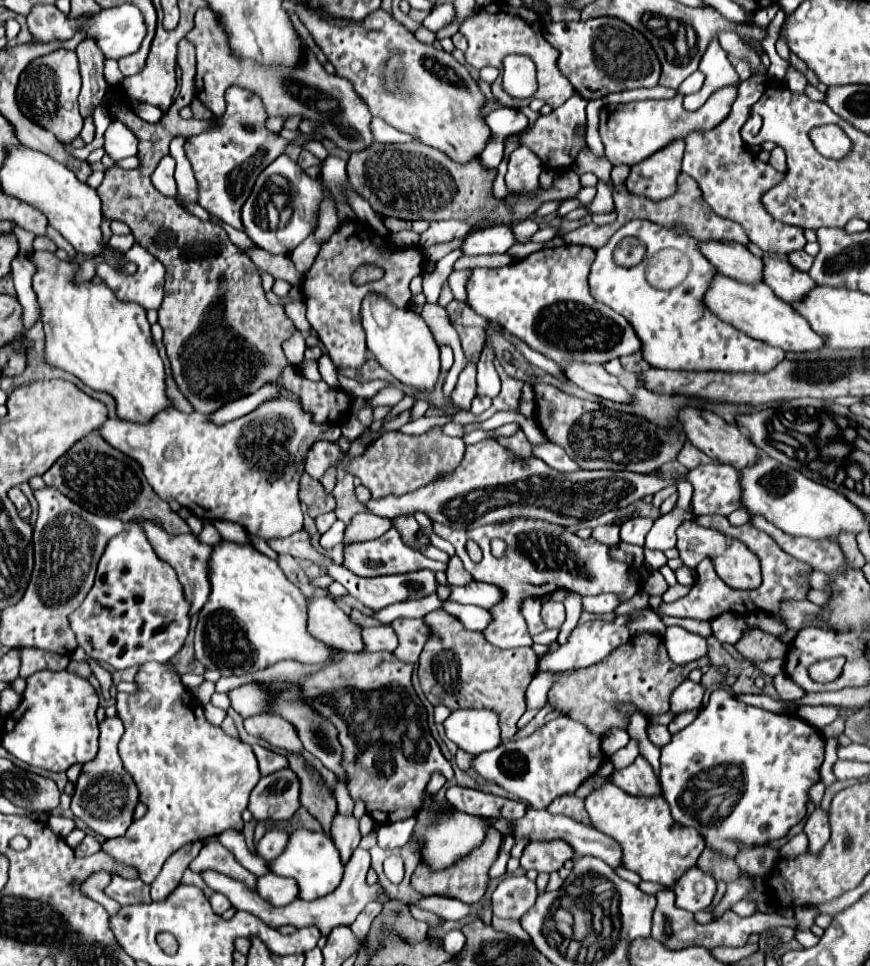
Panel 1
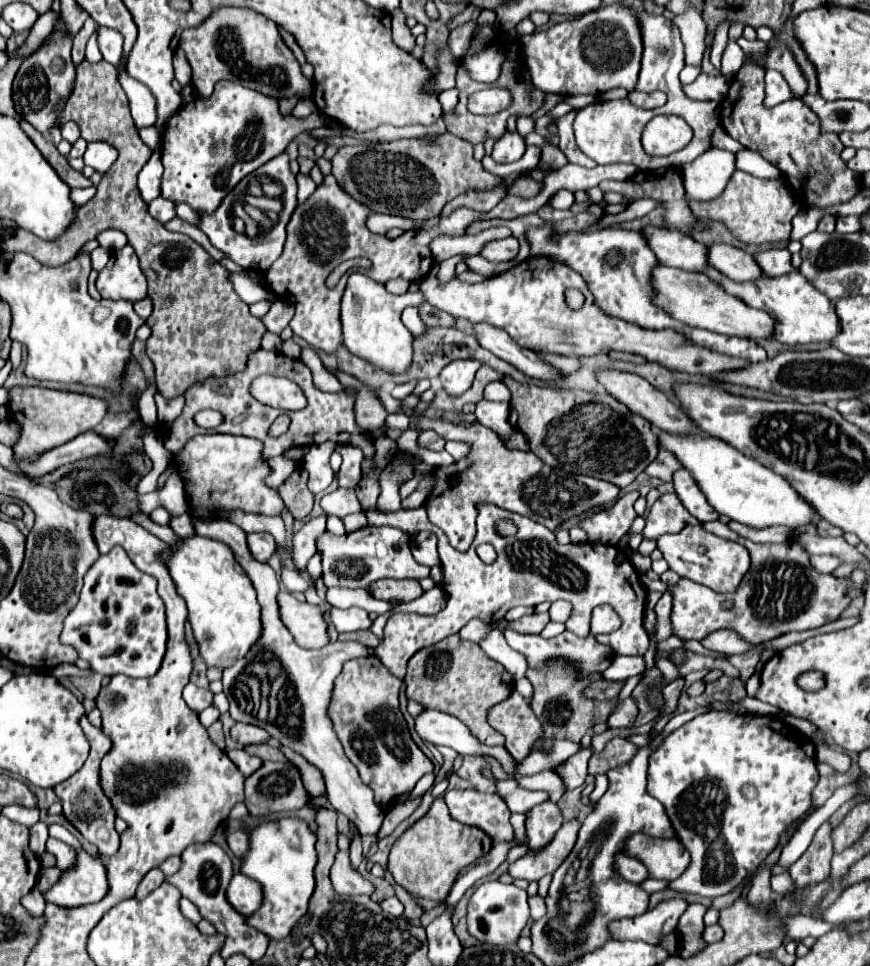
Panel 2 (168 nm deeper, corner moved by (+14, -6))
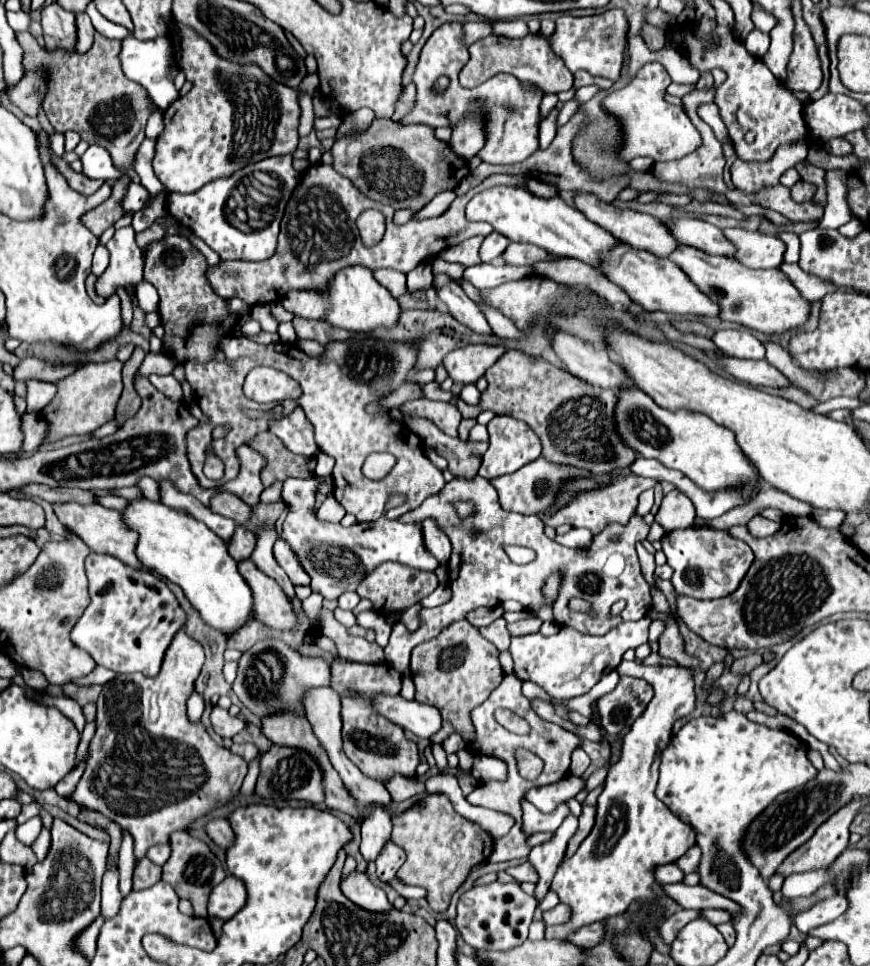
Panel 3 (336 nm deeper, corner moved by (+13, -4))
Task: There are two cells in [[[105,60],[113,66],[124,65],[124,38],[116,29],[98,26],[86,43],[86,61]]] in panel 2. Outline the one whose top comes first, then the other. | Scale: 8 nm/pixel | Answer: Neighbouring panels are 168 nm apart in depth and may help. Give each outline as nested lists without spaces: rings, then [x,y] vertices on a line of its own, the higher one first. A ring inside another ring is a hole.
[[[98,26],[98,45],[102,60],[113,66],[124,65],[124,38],[119,31]]]
[[[94,30],[86,43],[86,61],[98,63],[101,60],[102,53],[98,45],[98,30]]]

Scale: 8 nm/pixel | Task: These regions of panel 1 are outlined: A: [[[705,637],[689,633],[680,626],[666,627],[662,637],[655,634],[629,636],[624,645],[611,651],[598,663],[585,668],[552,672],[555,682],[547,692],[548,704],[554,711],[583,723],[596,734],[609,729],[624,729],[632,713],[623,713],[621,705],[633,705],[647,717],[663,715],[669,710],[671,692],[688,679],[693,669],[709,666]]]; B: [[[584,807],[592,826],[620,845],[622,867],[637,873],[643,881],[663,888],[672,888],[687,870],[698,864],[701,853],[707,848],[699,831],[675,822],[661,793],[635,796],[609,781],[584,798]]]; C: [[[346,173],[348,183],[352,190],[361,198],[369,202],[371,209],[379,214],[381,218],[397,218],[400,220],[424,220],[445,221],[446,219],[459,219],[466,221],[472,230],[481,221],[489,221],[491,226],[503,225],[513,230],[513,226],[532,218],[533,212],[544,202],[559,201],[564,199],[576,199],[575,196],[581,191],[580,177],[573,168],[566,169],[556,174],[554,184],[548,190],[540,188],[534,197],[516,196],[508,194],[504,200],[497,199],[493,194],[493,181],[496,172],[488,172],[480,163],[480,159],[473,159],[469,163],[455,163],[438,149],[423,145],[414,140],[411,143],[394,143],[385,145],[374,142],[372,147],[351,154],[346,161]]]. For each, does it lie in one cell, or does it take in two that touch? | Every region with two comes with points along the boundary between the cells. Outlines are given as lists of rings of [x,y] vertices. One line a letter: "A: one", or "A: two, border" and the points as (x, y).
A: two, border (662, 637), (668, 656), (678, 664), (684, 664), (704, 653), (706, 654)
B: one
C: one

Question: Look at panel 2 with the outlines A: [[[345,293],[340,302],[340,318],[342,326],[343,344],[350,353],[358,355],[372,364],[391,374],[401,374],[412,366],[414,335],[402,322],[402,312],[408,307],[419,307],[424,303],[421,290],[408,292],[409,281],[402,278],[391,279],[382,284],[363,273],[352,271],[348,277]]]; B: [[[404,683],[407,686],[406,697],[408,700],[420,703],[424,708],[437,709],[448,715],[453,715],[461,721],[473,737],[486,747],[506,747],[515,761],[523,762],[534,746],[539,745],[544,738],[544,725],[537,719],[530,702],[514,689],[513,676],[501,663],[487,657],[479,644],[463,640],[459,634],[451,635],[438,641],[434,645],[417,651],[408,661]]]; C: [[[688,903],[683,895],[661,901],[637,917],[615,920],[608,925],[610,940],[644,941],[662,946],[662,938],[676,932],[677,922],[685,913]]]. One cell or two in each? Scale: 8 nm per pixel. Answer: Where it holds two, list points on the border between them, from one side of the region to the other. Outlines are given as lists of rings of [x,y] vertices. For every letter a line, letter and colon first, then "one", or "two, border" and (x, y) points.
A: two, border (384, 283), (384, 286), (391, 293), (402, 294), (405, 291), (407, 292)
B: two, border (513, 687), (506, 698), (497, 702), (487, 712), (489, 725), (503, 738), (504, 744)
C: one

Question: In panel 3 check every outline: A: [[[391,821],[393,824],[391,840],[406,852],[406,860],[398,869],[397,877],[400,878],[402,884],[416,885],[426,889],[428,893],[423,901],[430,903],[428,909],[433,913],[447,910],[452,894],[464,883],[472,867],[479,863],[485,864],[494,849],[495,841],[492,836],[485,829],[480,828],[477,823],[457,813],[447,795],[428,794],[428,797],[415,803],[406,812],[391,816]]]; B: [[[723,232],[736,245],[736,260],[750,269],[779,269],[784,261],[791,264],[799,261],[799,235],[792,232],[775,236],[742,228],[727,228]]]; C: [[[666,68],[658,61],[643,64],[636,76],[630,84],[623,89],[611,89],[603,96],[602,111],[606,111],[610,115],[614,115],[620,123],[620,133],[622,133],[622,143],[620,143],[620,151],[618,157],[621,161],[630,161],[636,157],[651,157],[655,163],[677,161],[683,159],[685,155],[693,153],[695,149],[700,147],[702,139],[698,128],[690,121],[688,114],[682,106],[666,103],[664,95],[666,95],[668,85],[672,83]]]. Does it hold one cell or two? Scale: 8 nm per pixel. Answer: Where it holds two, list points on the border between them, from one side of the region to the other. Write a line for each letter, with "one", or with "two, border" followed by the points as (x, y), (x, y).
A: one
B: two, border (774, 236), (785, 245), (783, 252), (784, 260)
C: one

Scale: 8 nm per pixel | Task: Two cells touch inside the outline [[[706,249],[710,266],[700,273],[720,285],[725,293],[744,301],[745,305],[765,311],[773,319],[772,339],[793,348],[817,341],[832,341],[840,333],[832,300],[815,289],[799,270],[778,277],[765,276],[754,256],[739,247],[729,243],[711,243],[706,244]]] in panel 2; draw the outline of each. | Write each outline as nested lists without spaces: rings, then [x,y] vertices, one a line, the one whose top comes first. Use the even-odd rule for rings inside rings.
[[[711,243],[706,244],[706,249],[710,267],[732,281],[744,284],[744,281],[756,281],[757,278],[765,276],[754,256],[739,247],[733,247],[729,243]]]
[[[710,266],[700,273],[706,275],[712,283],[720,285],[725,293],[744,301],[745,305],[765,311],[774,323],[771,338],[781,344],[793,348],[817,341],[832,341],[840,333],[839,320],[834,313],[832,300],[815,289],[806,277],[802,277],[799,270],[778,277],[764,276],[756,281],[744,281],[744,284],[730,280]]]

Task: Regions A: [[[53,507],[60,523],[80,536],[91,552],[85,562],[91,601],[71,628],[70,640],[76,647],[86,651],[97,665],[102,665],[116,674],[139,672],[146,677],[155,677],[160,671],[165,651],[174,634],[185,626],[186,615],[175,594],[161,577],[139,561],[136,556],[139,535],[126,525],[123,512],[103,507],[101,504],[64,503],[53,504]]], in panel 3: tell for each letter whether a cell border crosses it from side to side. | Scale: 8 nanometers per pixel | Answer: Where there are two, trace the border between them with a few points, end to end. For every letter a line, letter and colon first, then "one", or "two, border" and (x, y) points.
A: two, border (91, 552), (113, 554), (138, 570), (150, 572)

